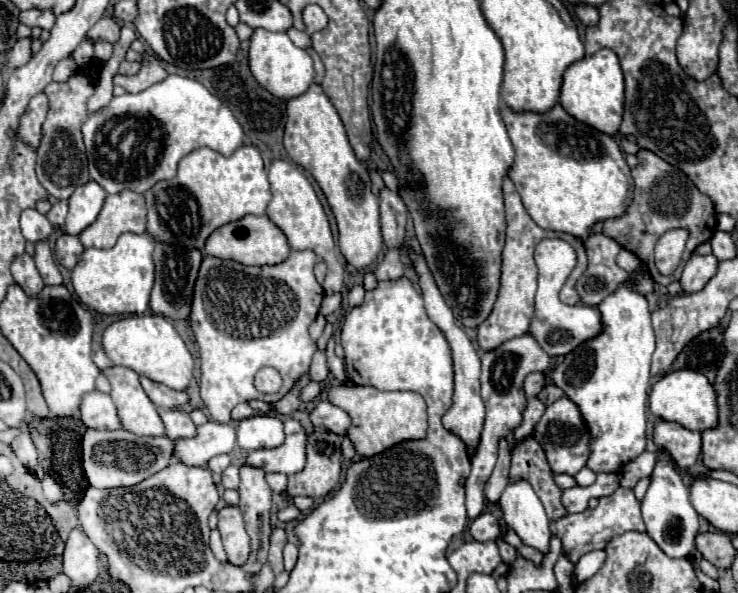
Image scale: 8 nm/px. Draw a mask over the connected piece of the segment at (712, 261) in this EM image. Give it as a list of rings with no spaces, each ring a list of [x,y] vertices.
[[[692,254],[692,258],[686,262],[684,272],[682,272],[682,288],[684,292],[698,292],[706,286],[706,282],[718,272],[718,258],[714,254]]]

